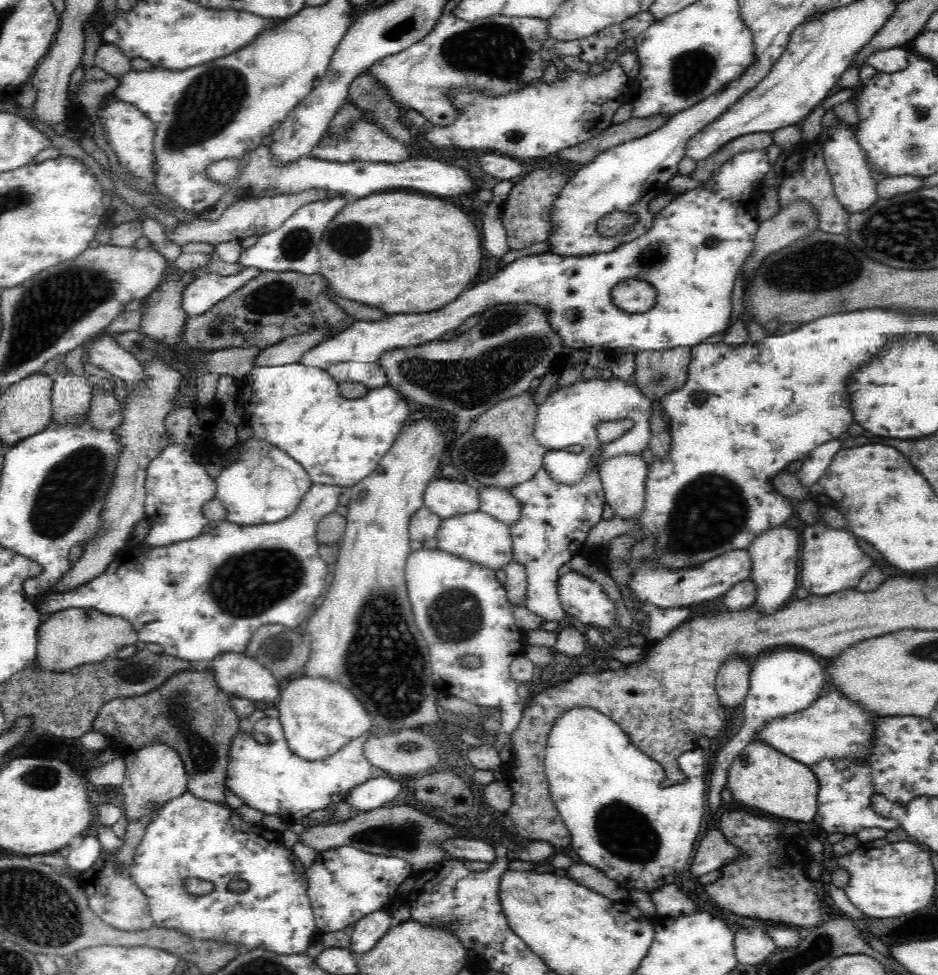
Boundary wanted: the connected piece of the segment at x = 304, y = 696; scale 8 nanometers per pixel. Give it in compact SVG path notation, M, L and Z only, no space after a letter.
M304 674L282 690L278 702L278 720L290 752L306 762L330 760L330 756L336 756L346 744L358 740L358 736L372 726L372 716L348 688L328 678L310 678Z

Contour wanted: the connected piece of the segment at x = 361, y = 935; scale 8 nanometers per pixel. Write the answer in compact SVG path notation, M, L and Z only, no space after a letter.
M380 908L378 912L372 912L364 918L360 918L356 924L354 924L354 932L350 936L350 950L354 952L354 956L364 956L366 952L370 952L378 940L388 932L392 930L394 926L394 920L390 918L388 912L384 912L384 908Z

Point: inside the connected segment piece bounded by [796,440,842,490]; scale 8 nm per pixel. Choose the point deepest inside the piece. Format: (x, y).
(813, 468)

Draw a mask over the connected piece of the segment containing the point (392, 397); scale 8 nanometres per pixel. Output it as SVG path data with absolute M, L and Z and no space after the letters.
M300 362L252 368L238 382L238 392L244 408L244 424L254 430L254 436L258 436L264 442L270 442L272 446L286 452L290 458L298 460L314 484L344 486L346 490L352 490L378 468L382 456L386 456L386 452L392 448L398 434L402 432L402 426L410 418L408 402L402 394L398 394L396 388L374 388L368 390L362 398L346 400L340 396L338 382L330 378L328 370L304 366Z

